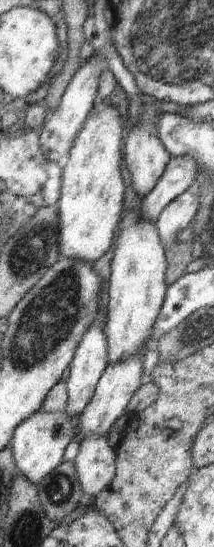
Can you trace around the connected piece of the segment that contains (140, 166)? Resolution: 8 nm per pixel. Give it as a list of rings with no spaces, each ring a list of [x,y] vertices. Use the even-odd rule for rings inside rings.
[[[144,105],[140,124],[129,130],[129,136],[126,142],[123,143],[124,162],[126,162],[126,168],[130,171],[130,176],[132,176],[132,188],[134,188],[139,198],[146,196],[157,185],[164,172],[166,163],[172,156],[160,142],[155,129],[157,118],[161,114],[157,108],[154,109]]]

